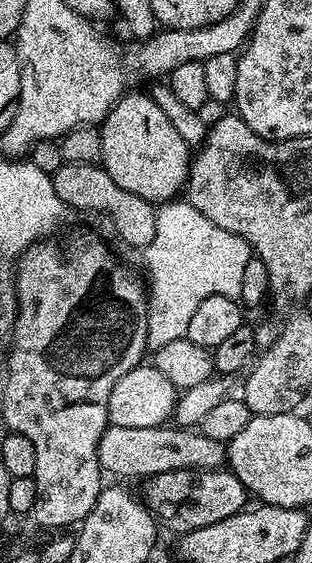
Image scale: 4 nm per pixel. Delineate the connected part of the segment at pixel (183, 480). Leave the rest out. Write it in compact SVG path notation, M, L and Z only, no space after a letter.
M227 468L219 470L175 470L162 472L143 483L142 501L153 518L164 522L176 536L194 532L194 528L206 528L206 524L218 524L226 516L234 516L245 509L250 495L244 485Z

